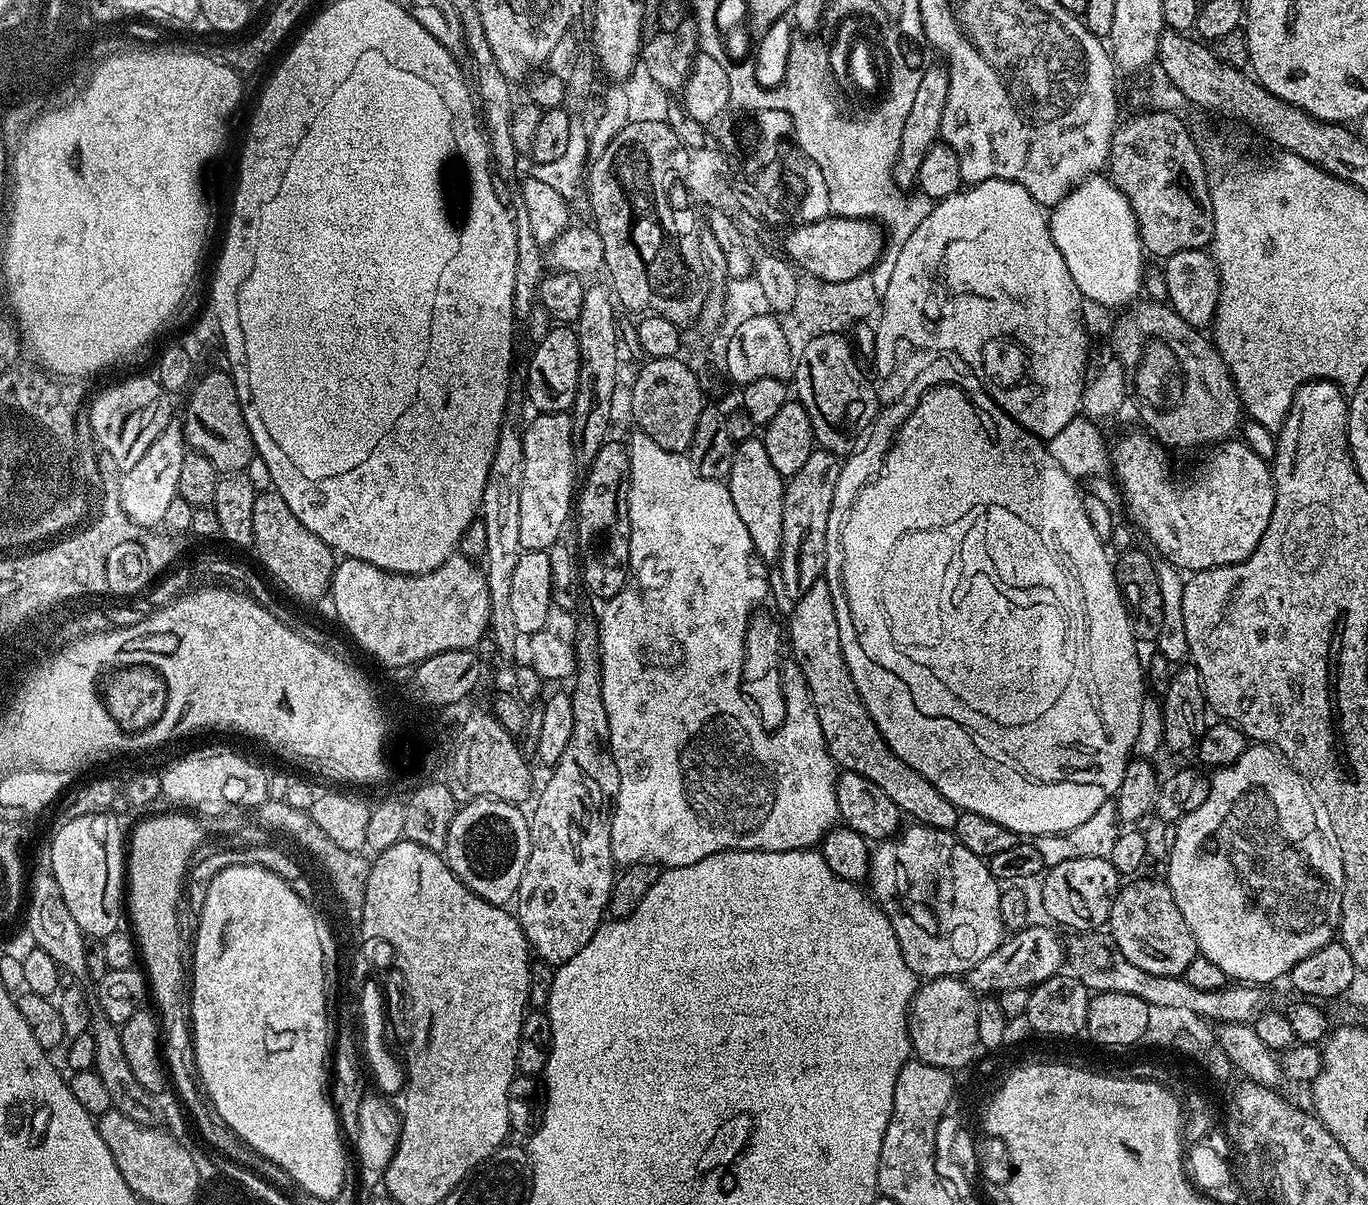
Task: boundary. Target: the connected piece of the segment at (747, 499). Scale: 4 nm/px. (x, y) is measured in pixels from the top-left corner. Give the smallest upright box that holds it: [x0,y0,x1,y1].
[726,439,785,562]

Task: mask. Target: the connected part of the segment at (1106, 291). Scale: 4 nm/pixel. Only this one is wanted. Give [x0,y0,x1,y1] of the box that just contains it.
[1048,174,1146,310]

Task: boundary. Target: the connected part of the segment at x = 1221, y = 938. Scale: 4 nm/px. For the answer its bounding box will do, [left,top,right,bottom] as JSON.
[1166,743,1344,986]

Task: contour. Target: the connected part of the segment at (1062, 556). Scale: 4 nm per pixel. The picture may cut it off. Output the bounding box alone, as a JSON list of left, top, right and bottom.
[822,358,1146,838]

